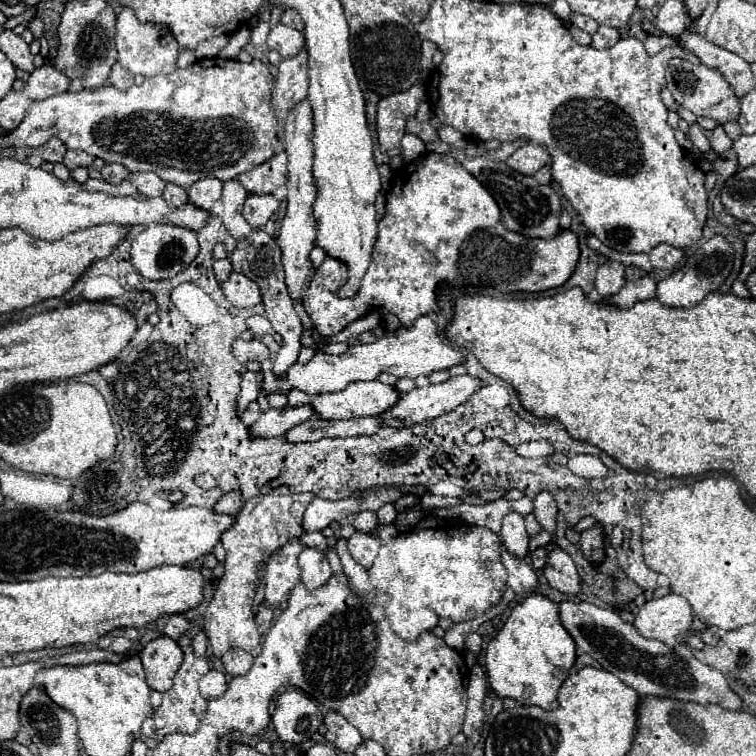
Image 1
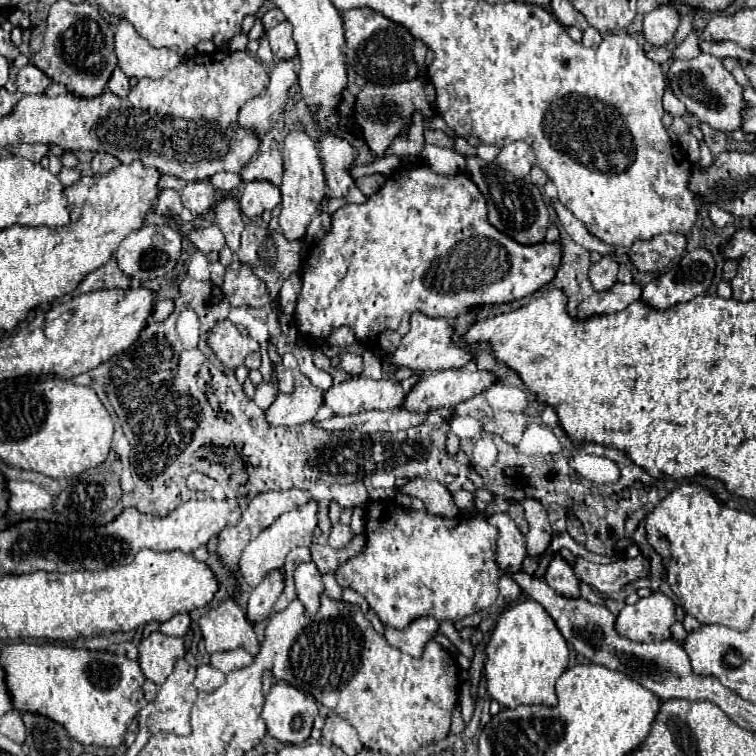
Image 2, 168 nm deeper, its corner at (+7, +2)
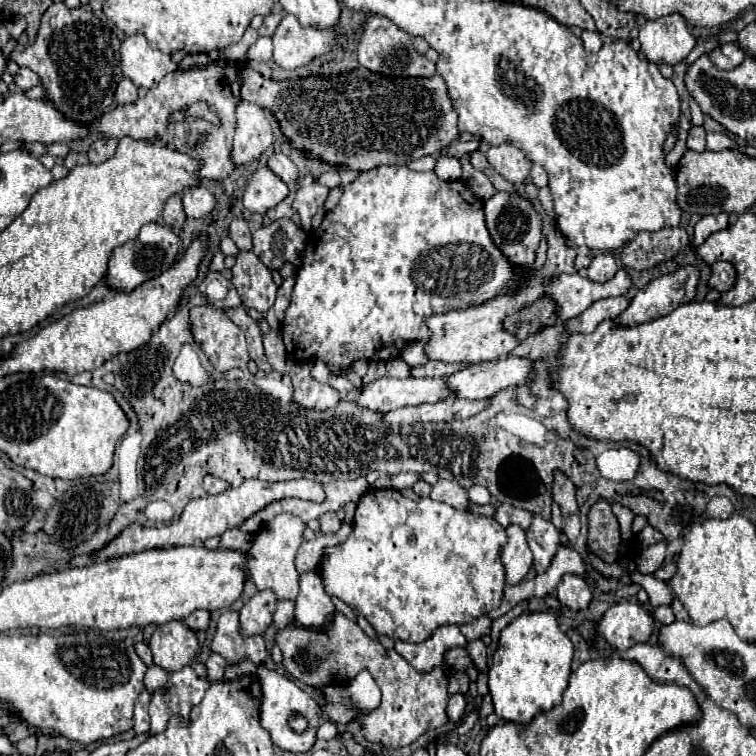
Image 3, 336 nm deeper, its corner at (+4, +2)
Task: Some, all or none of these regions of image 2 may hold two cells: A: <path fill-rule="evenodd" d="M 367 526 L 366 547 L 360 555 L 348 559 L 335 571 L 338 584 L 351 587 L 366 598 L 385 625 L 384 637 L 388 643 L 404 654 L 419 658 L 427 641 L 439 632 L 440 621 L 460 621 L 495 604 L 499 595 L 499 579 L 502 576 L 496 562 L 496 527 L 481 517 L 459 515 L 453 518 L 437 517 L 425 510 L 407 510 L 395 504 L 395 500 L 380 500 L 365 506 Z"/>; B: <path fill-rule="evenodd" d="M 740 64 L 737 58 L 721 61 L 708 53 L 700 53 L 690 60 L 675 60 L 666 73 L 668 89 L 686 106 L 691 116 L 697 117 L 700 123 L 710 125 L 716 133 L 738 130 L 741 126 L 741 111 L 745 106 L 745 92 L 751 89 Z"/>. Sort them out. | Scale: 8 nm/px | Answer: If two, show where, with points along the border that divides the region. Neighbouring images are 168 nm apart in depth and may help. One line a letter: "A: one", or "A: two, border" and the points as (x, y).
A: two, border (439, 621), (431, 615), (424, 615), (413, 618), (403, 628), (385, 625)
B: two, border (722, 61), (724, 68), (744, 92)

